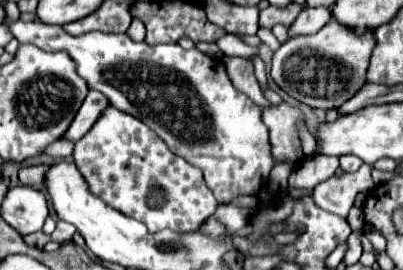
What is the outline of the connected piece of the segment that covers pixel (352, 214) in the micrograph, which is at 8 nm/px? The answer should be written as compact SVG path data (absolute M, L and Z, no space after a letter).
M353 206L350 209L349 214L348 214L346 220L349 223L352 231L356 231L361 226L365 225L365 221L364 221L364 218L363 218L362 210L359 209L359 208L356 208L355 206Z

